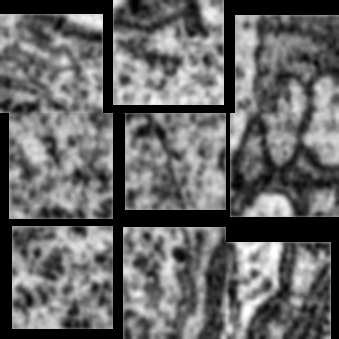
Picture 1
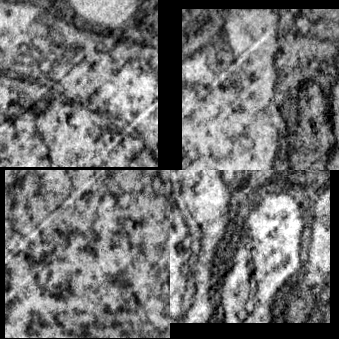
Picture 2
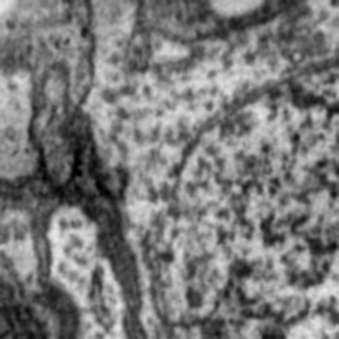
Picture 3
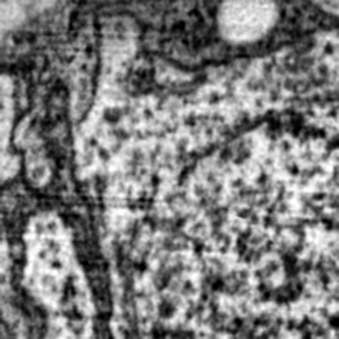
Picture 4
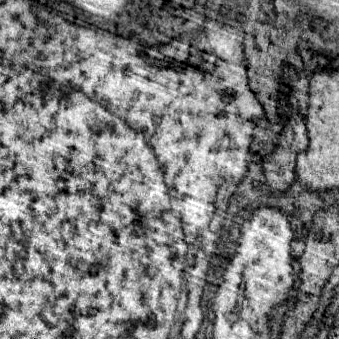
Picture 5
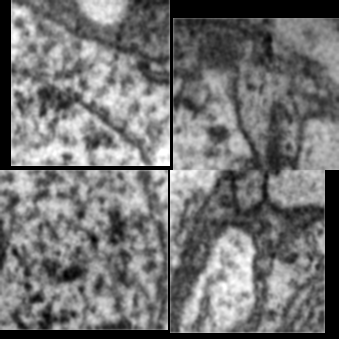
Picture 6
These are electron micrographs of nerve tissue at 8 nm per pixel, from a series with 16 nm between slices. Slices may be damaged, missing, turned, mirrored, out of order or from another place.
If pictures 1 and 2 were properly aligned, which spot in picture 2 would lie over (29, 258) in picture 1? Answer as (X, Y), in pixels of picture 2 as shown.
(41, 281)

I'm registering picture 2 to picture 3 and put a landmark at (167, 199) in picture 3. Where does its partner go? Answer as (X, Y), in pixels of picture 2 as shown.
(180, 193)

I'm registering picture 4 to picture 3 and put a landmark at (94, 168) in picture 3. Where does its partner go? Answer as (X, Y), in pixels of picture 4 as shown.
(74, 173)

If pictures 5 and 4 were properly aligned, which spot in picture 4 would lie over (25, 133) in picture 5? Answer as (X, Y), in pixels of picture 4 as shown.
(311, 165)

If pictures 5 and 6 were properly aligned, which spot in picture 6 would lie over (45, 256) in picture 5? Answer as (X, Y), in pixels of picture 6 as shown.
(22, 258)

